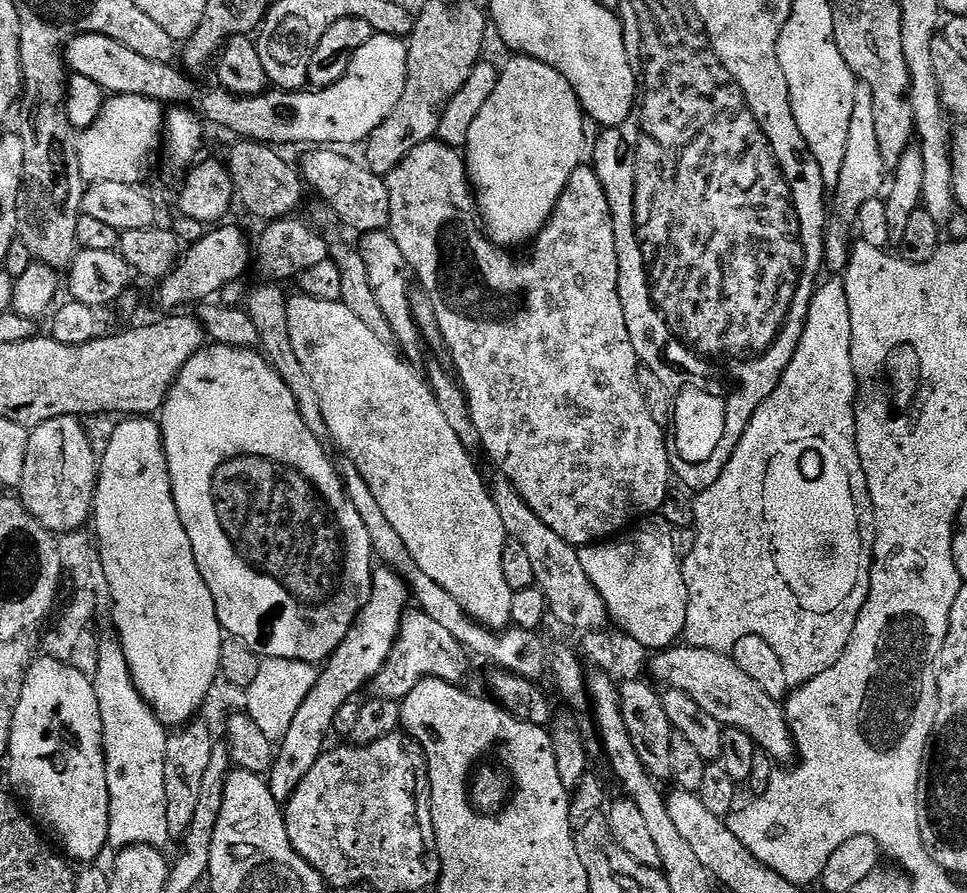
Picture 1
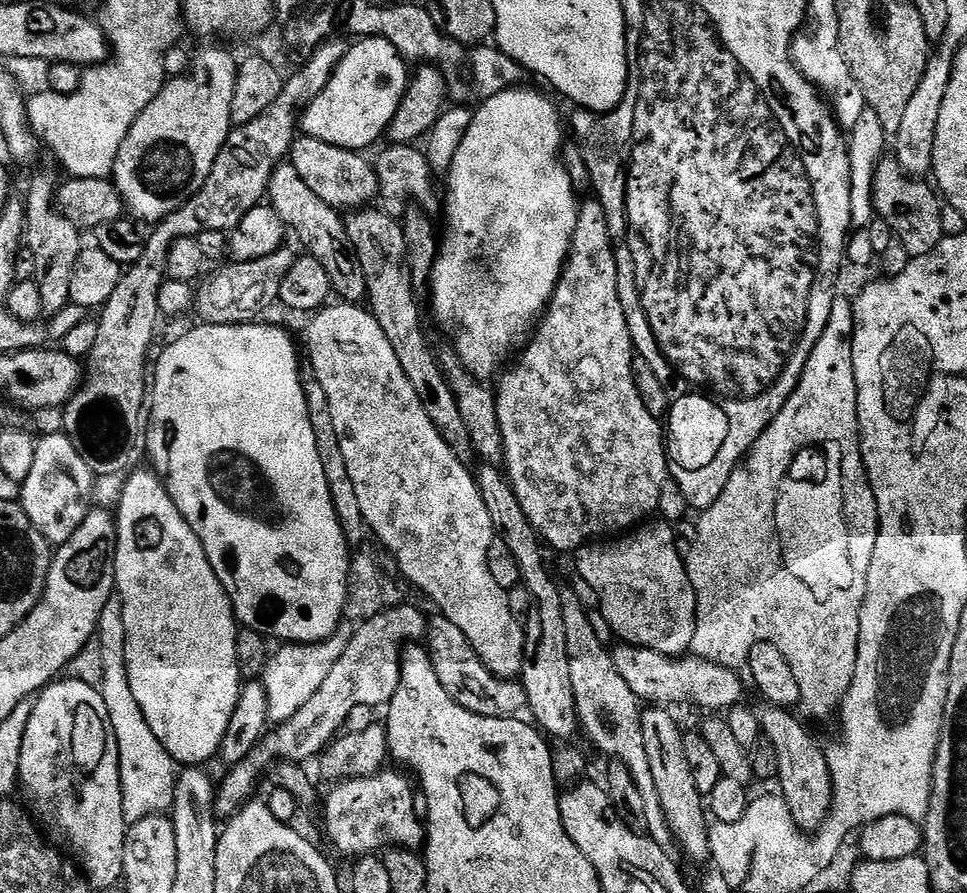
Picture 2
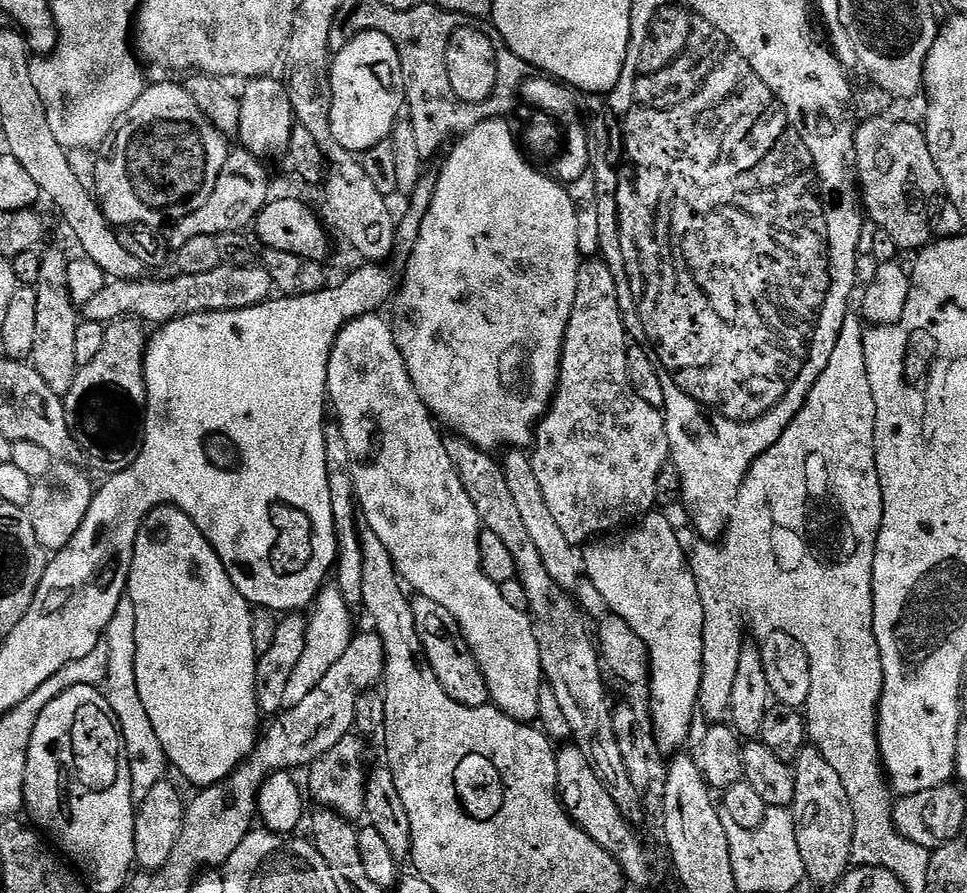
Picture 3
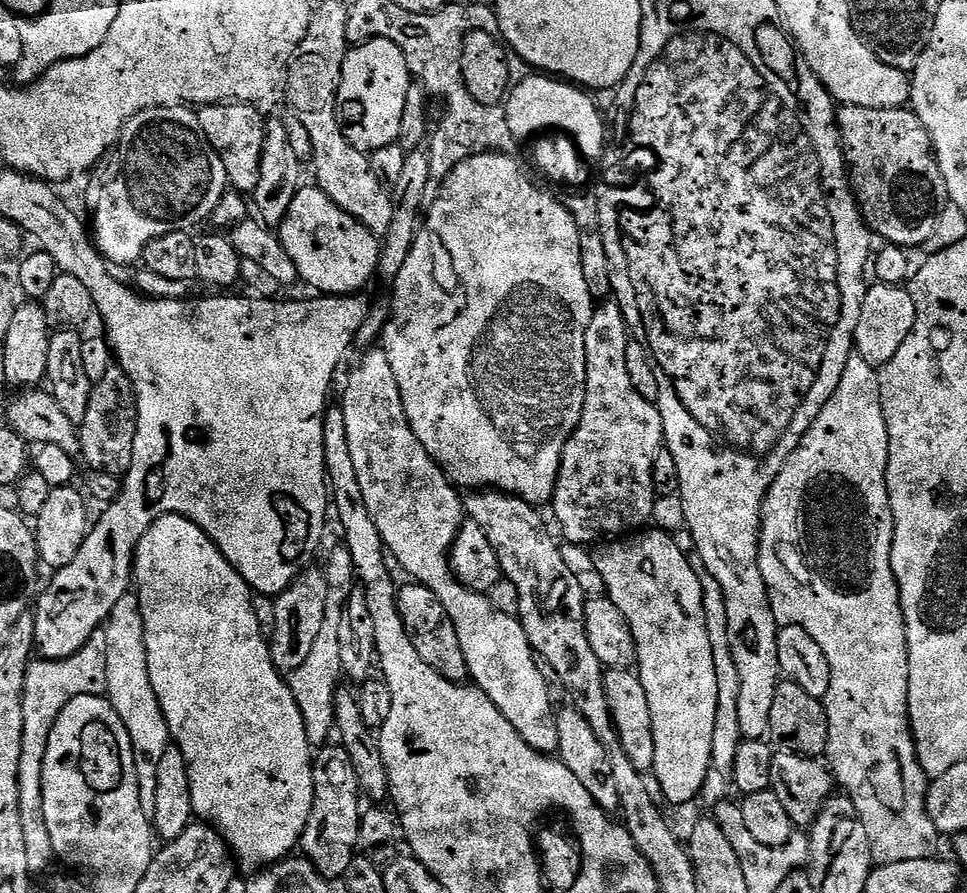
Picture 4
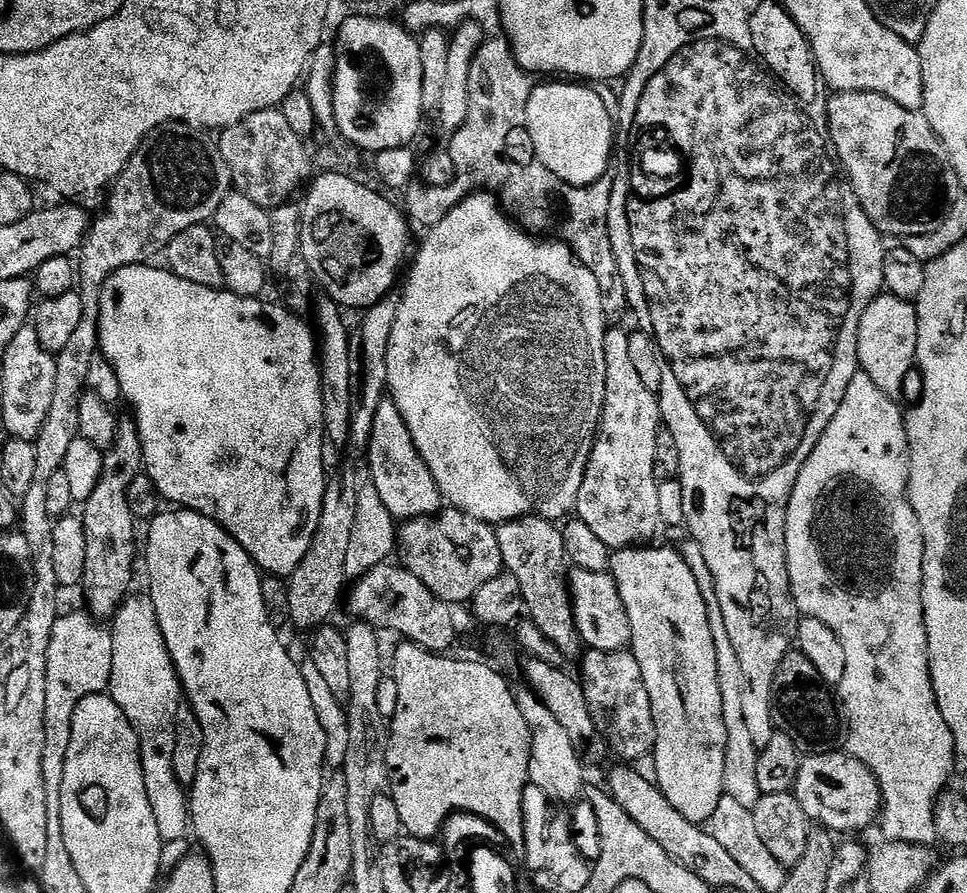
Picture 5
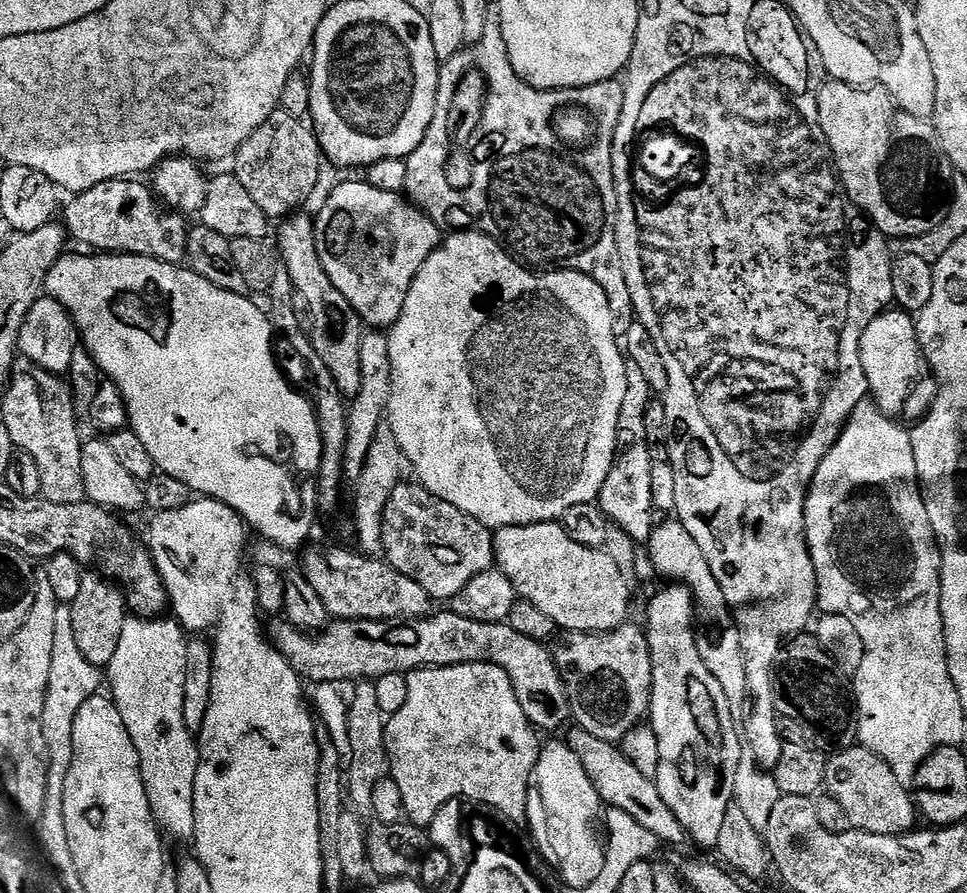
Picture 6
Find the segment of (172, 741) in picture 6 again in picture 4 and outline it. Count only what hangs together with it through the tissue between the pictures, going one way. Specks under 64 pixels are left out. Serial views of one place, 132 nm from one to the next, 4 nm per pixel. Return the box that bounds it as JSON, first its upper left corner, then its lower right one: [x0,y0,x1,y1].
[106,594,170,810]

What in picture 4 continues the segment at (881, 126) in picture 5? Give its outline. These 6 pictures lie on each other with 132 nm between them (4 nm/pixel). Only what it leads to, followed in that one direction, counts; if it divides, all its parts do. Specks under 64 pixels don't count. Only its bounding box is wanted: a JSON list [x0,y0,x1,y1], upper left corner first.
[836,104,948,250]

